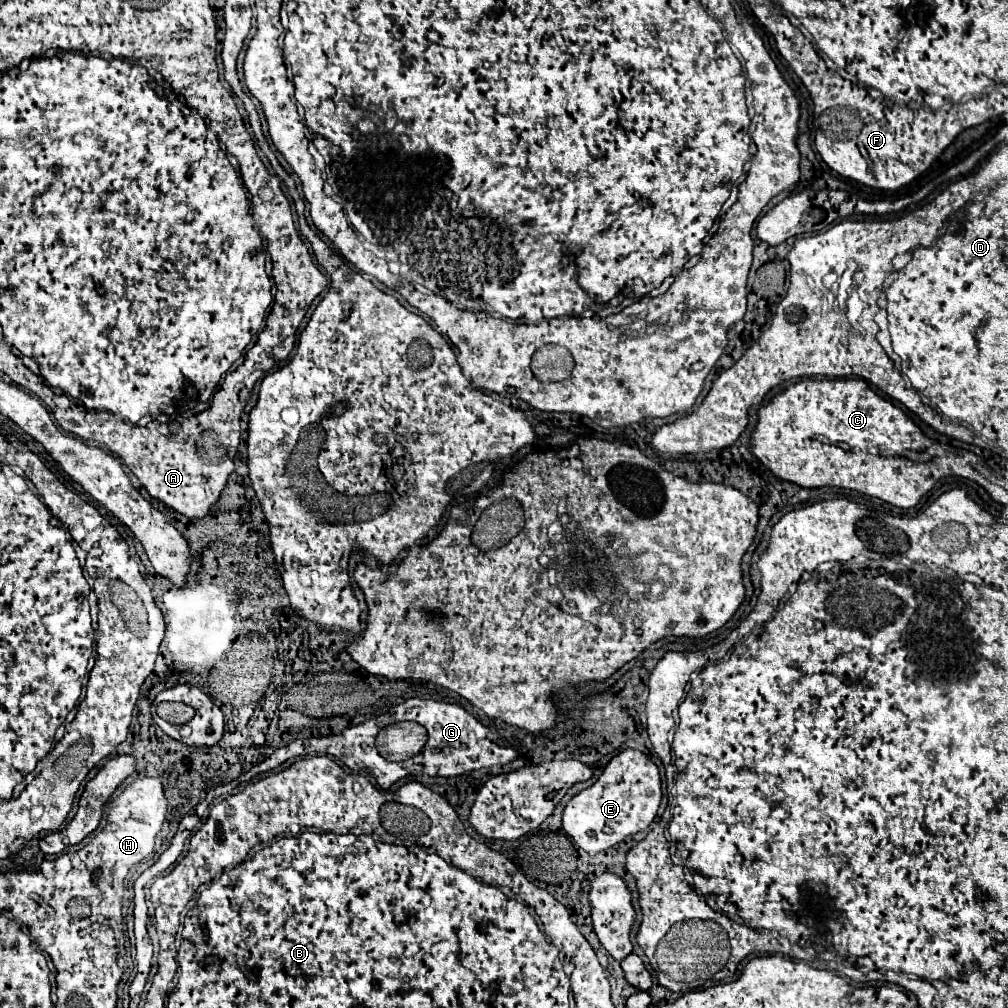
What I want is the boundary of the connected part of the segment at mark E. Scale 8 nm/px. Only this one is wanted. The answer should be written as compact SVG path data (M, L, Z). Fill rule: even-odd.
M626 749L612 757L592 787L580 791L568 801L562 813L562 829L584 851L598 853L644 831L658 813L660 797L658 767L644 753Z

